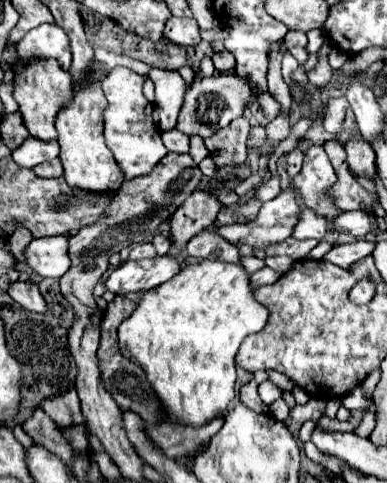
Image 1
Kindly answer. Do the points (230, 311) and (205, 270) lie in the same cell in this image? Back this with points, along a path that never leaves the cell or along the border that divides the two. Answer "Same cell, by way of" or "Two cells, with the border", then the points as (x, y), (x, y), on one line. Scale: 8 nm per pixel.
Same cell, by way of (227, 288)

